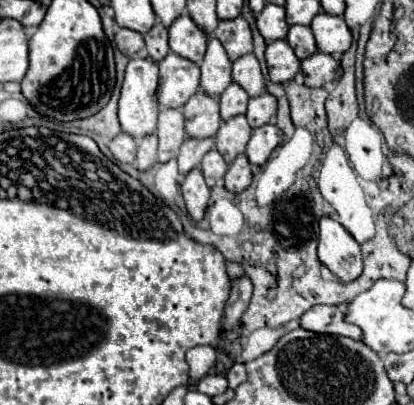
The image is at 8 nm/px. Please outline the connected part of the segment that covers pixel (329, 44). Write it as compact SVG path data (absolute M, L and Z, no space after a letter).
M320 12L310 22L310 28L316 38L316 46L324 54L340 52L344 54L352 44L352 34L348 26L344 24L342 16L332 16L326 12Z

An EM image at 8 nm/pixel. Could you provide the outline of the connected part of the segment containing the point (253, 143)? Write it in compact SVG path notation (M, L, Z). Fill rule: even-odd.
M264 124L264 126L256 128L246 146L246 156L248 156L250 164L262 166L270 158L272 150L282 142L282 138L284 138L282 130L274 124Z

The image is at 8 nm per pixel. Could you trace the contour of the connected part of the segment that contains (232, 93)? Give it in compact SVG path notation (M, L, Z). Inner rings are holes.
M232 82L220 96L220 116L222 116L222 120L230 120L238 114L244 114L248 100L250 98L244 92L244 88L240 88L236 82Z

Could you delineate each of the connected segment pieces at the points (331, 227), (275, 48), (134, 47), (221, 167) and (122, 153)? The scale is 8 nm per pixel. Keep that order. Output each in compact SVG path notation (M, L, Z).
M330 216L320 220L318 258L342 282L352 282L362 272L360 244L340 222Z
M274 40L266 46L266 64L272 82L284 84L290 82L300 70L300 60L286 40Z
M122 28L118 34L116 34L116 46L122 54L126 54L128 58L132 58L140 48L144 48L144 38L142 34L134 32L134 30L128 30L128 28Z
M214 148L214 150L210 150L206 156L204 156L204 160L202 160L202 174L206 176L206 178L214 178L214 180L220 180L220 178L224 178L224 174L226 174L226 162L224 162L224 158L220 156L220 152Z
M124 132L118 134L108 148L114 160L120 164L132 164L136 160L136 140L130 134L124 134Z

